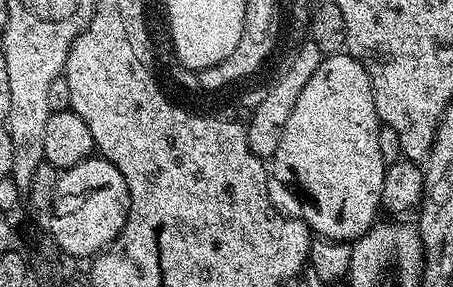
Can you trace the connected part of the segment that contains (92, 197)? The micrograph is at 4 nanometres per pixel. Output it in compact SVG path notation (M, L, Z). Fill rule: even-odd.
M92 158L60 171L57 194L49 209L49 231L68 257L91 258L119 237L130 209L131 191L125 186L125 178L121 178L121 170L105 159Z

